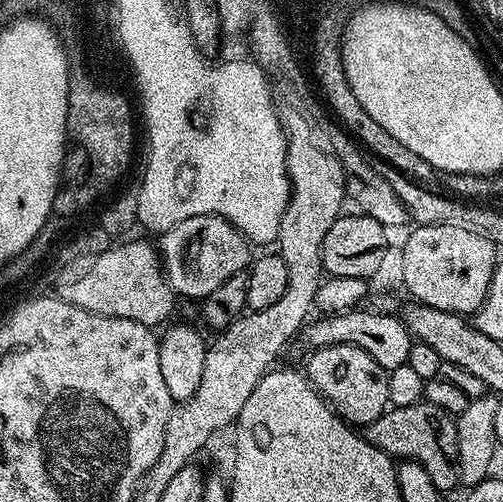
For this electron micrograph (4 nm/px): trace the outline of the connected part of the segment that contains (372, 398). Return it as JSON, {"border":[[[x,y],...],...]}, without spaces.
{"border":[[[350,344],[327,346],[309,353],[306,377],[312,386],[324,398],[325,402],[356,428],[368,426],[384,415],[390,403],[387,396],[389,371],[380,367],[374,356],[354,348]]]}

